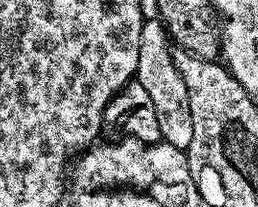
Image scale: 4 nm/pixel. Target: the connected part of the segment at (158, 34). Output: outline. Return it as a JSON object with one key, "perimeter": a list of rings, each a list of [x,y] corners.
{"perimeter":[[[147,18],[142,27],[142,37],[138,41],[138,69],[134,79],[142,85],[142,89],[146,89],[146,93],[150,93],[150,97],[154,100],[161,140],[175,147],[187,149],[190,145],[190,137],[194,137],[194,121],[190,117],[186,81],[182,81],[178,73],[168,31],[159,18]]]}

